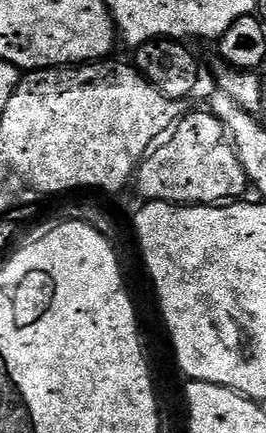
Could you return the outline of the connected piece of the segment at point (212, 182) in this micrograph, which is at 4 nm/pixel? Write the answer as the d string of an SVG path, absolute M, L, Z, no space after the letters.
M209 111L190 113L180 117L170 136L158 147L152 148L140 161L133 178L133 189L143 196L141 198L144 202L218 206L242 198L242 193L249 189L241 159L237 159L235 144L226 127Z

